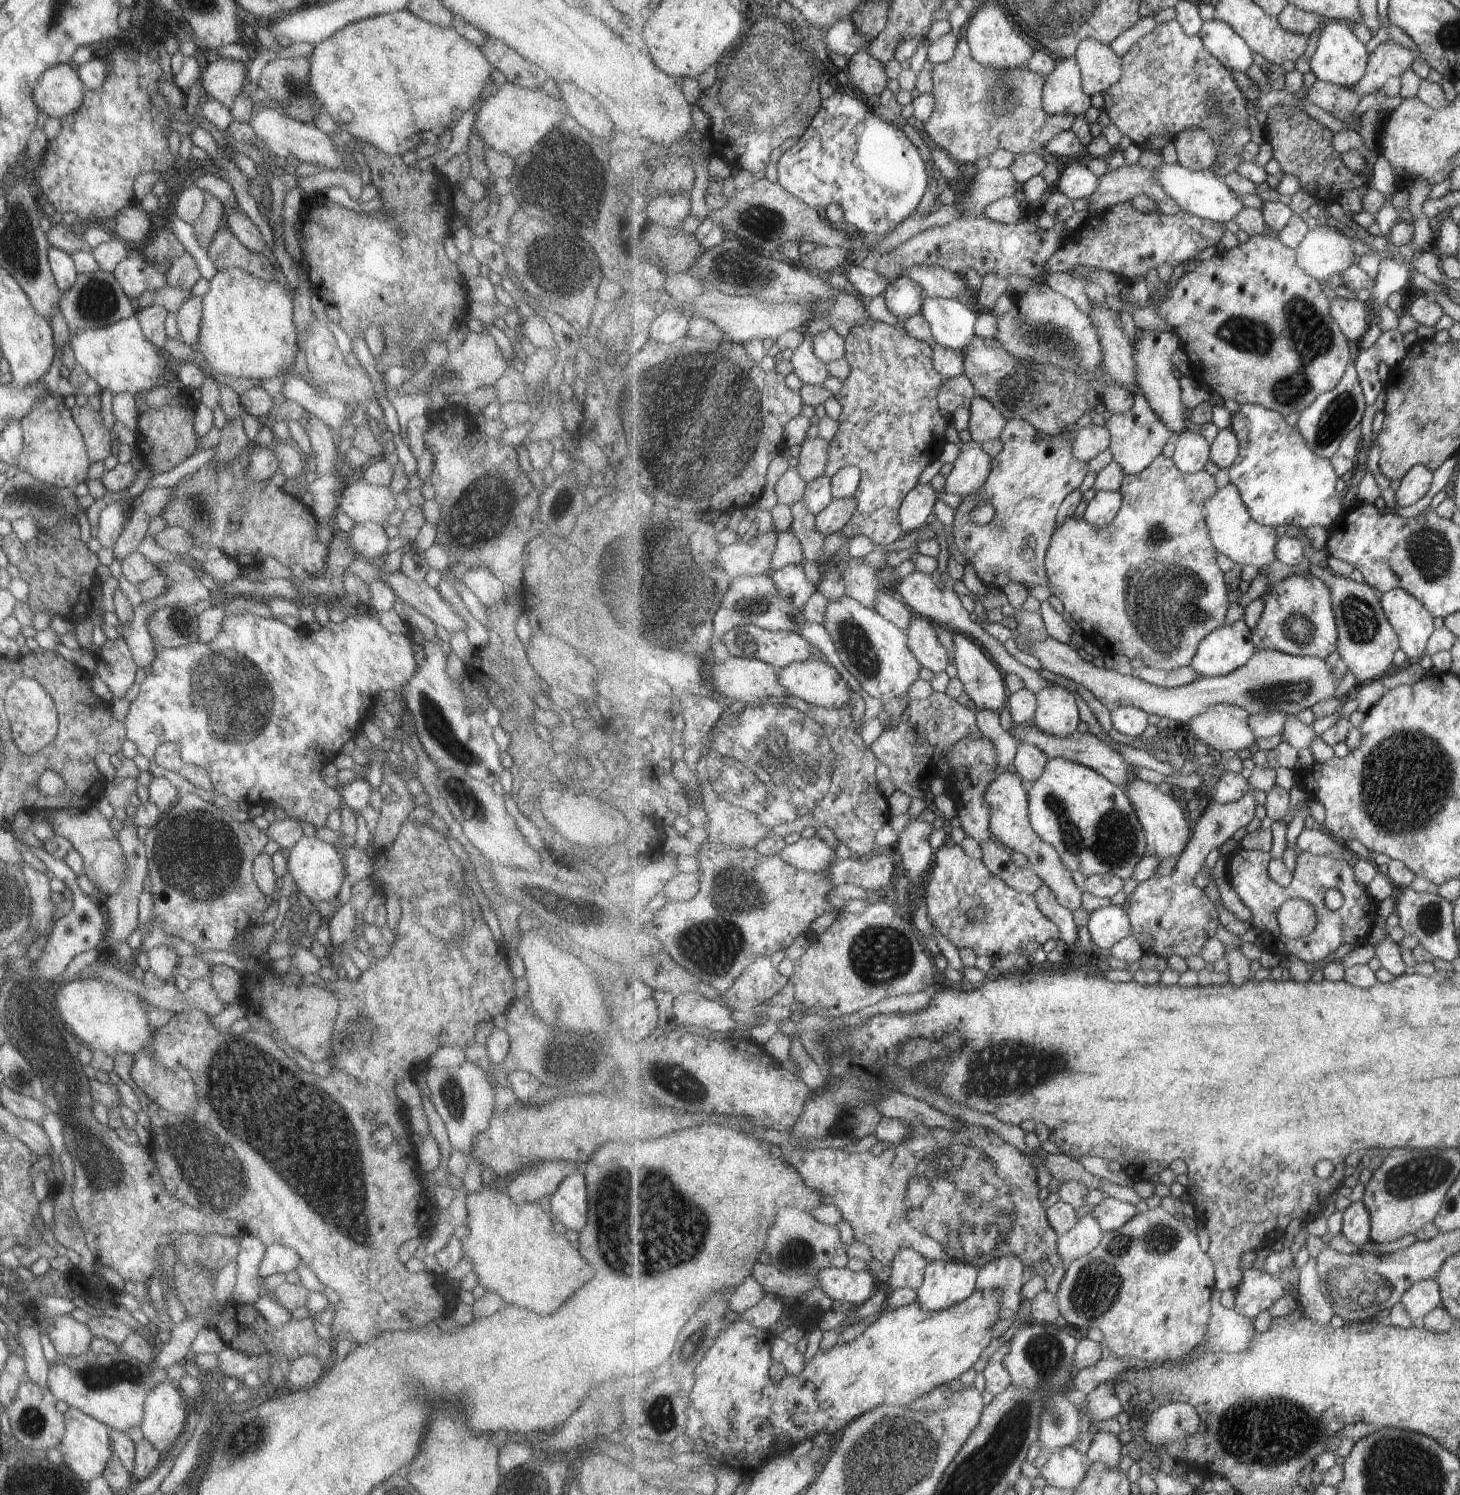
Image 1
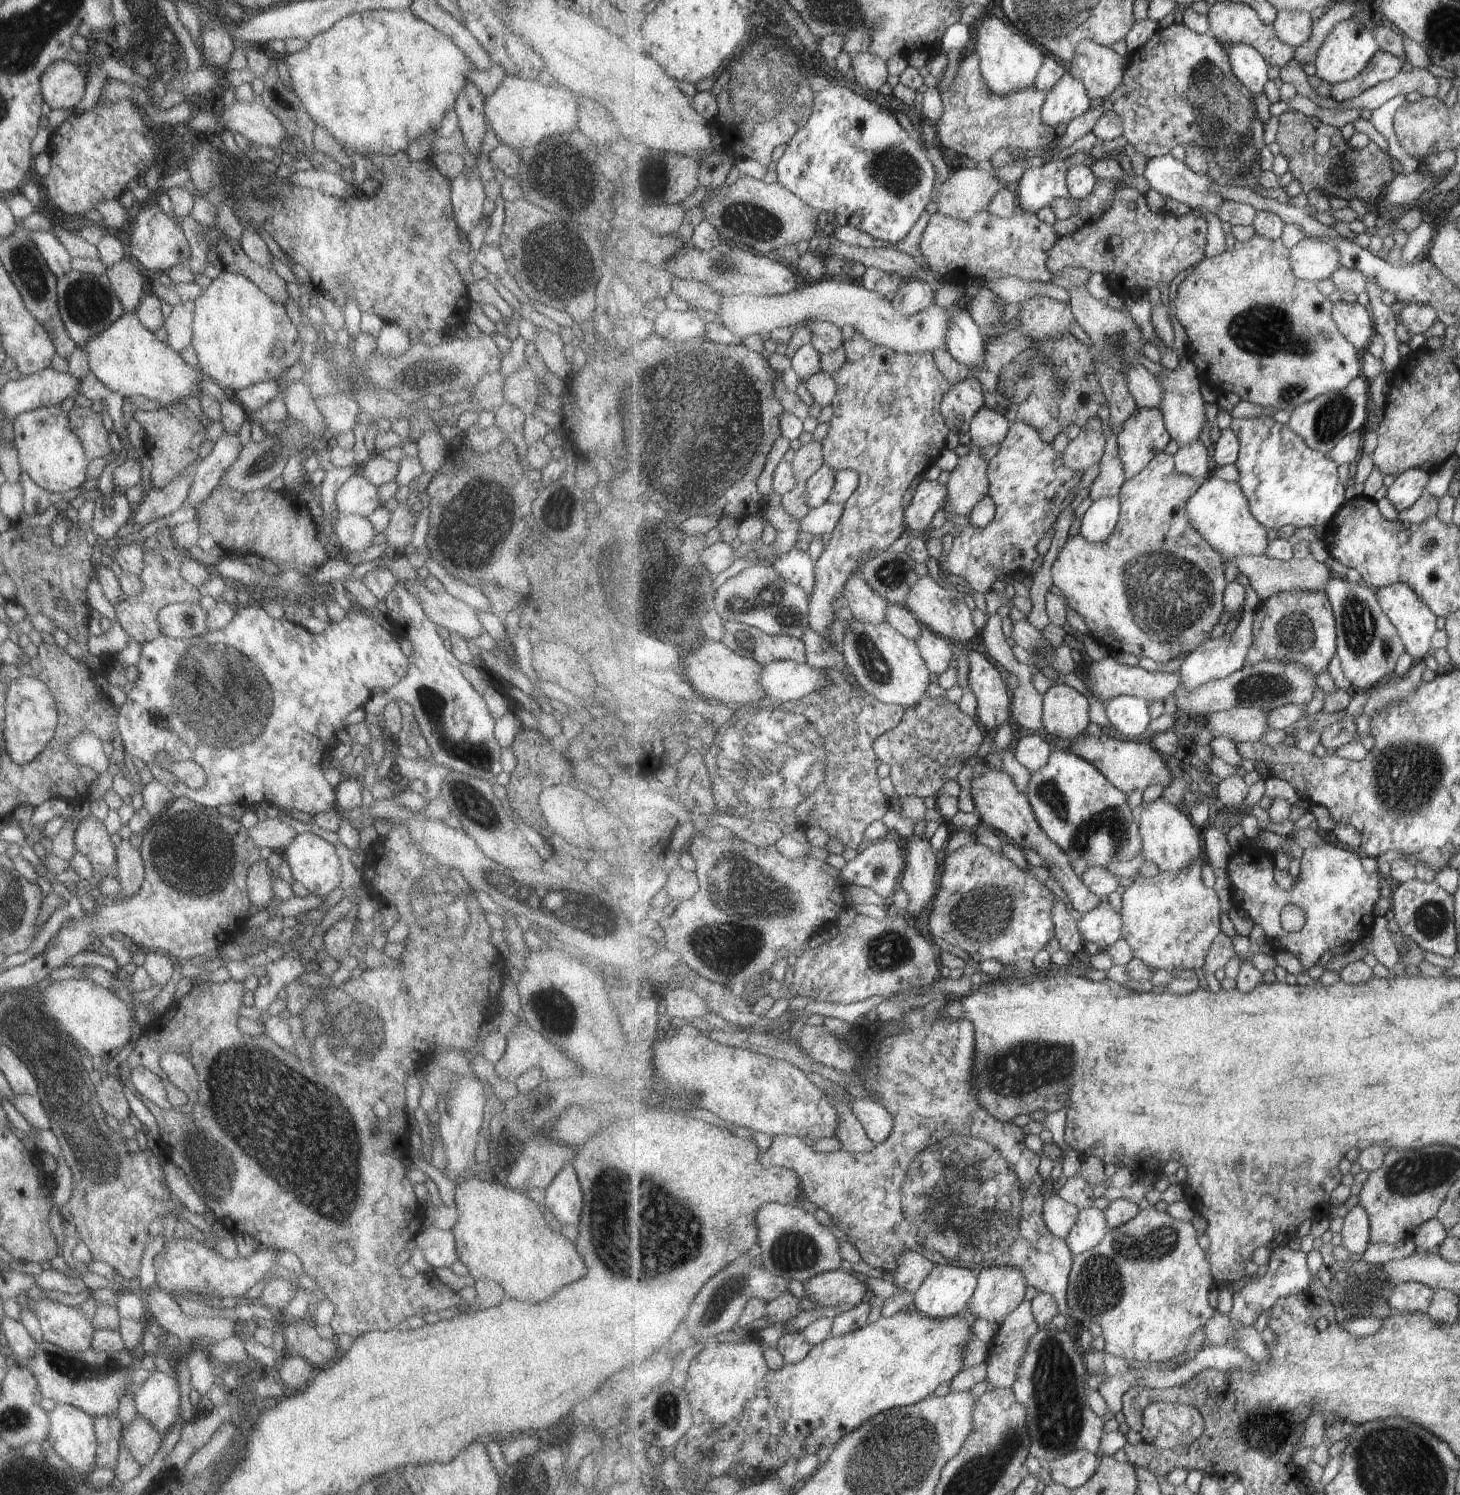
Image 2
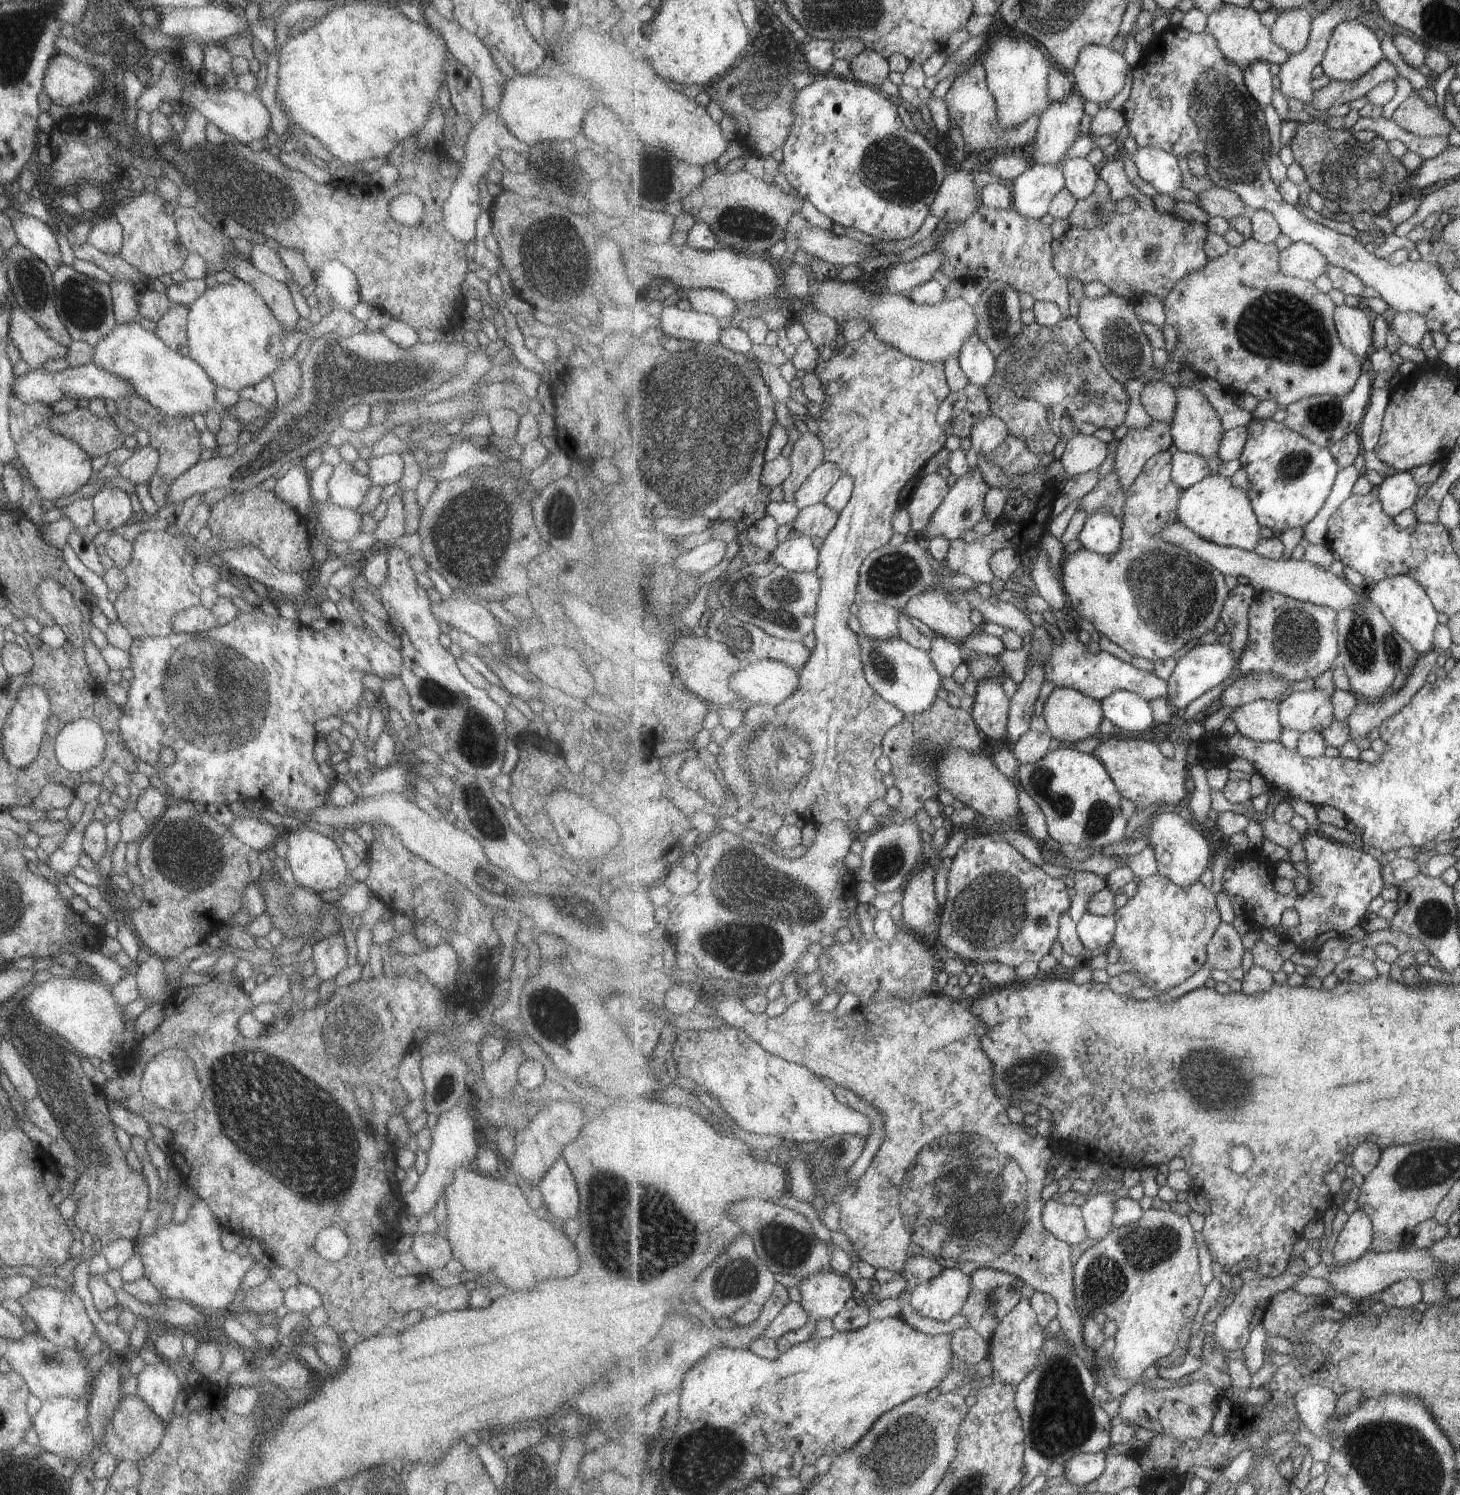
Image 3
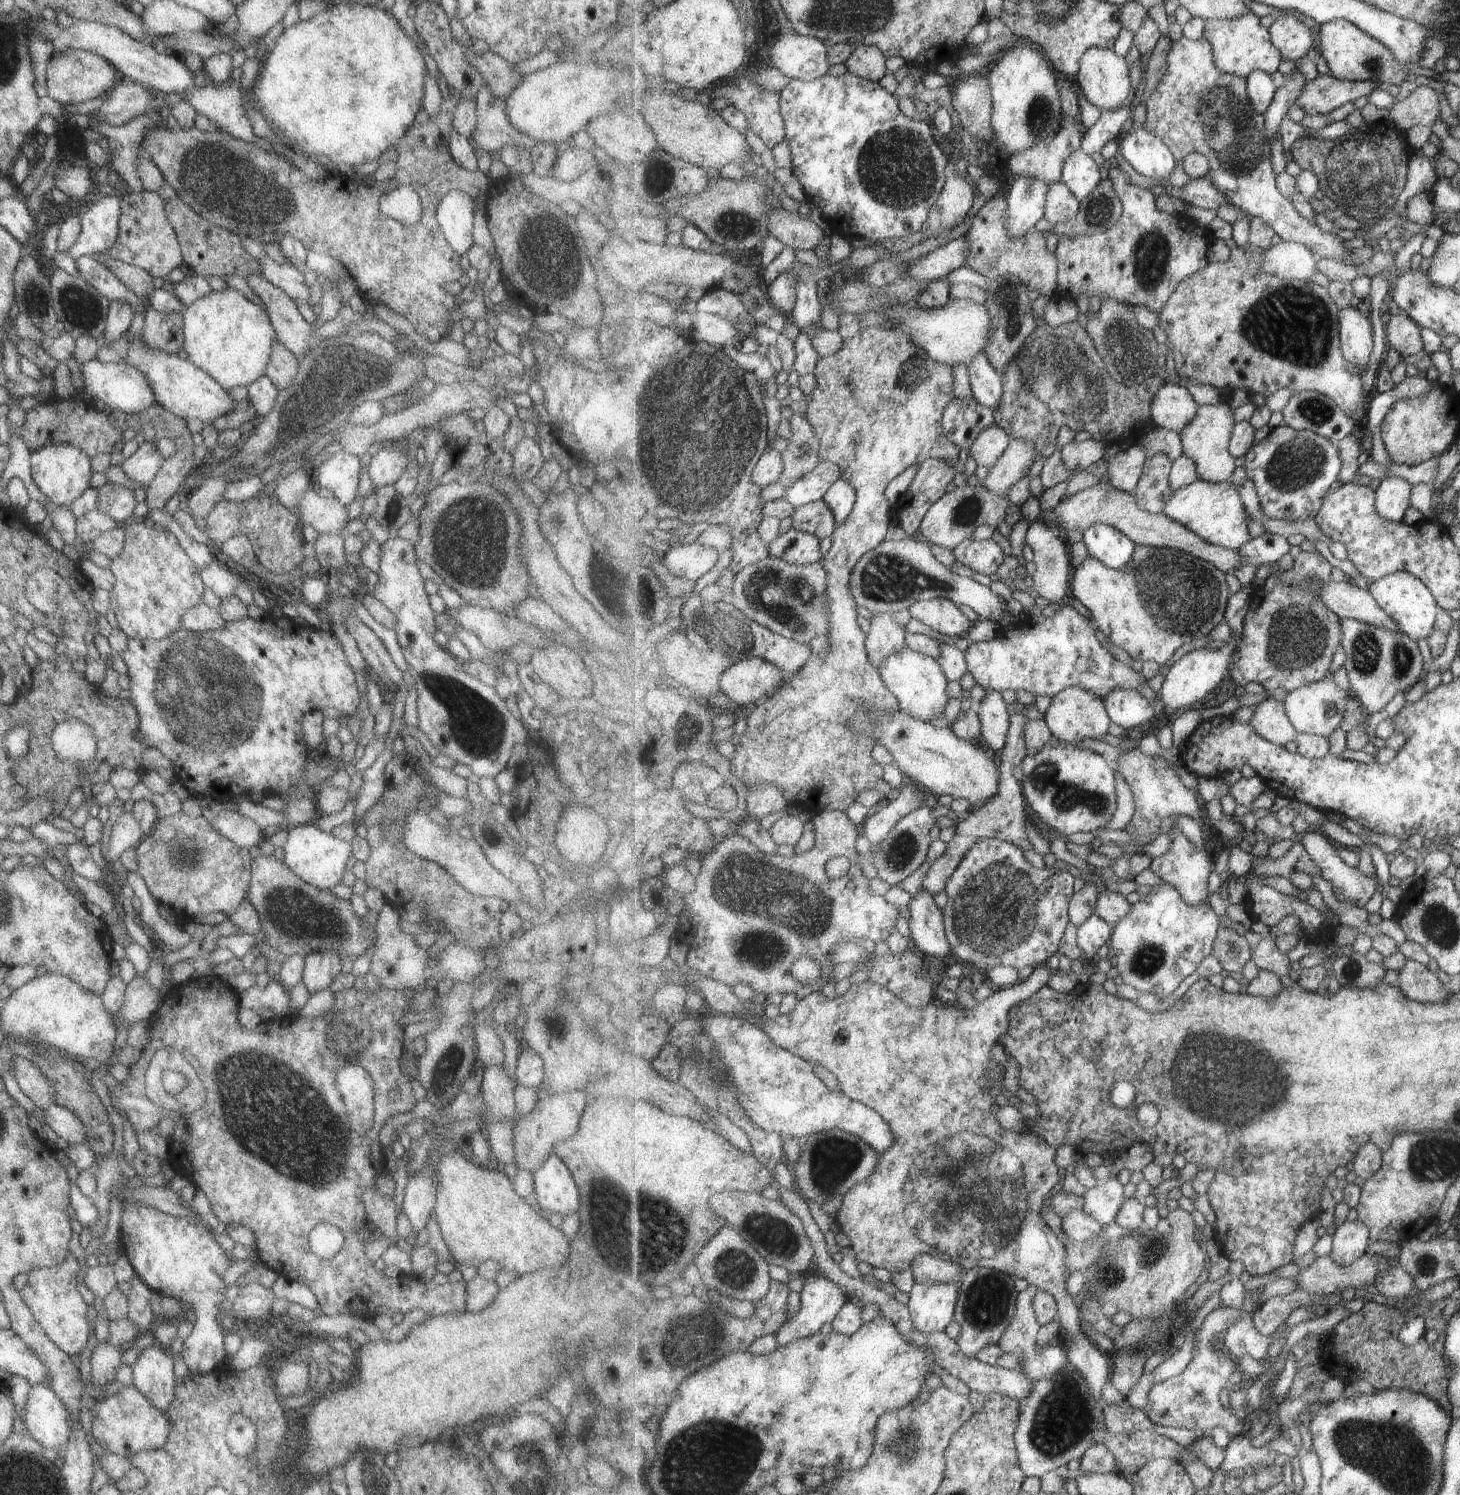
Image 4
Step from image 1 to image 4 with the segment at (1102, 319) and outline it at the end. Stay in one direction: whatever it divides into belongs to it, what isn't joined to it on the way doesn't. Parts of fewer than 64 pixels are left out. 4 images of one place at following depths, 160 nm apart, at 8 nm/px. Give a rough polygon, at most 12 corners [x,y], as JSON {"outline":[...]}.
{"outline":[[1167,382],[1154,396],[1155,427],[1181,432],[1199,407],[1186,386]]}

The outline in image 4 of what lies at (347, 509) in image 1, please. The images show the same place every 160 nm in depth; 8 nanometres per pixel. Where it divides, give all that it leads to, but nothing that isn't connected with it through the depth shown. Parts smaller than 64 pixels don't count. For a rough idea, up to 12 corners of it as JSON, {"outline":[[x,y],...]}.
{"outline":[[341,450],[315,466],[311,481],[345,506],[356,497],[358,457]]}

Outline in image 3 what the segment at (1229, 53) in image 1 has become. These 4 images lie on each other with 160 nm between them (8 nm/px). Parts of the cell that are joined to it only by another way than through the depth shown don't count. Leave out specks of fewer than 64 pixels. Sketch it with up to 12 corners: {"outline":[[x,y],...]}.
{"outline":[[1253,62],[1244,72],[1249,93],[1264,108],[1276,92],[1271,66]]}

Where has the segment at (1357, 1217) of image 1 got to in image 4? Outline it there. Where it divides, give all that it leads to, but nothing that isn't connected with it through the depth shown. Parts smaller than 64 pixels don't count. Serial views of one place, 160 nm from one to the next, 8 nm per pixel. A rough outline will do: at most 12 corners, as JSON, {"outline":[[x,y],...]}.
{"outline":[[1358,1218],[1333,1233],[1331,1258],[1353,1264],[1367,1252],[1370,1228]]}

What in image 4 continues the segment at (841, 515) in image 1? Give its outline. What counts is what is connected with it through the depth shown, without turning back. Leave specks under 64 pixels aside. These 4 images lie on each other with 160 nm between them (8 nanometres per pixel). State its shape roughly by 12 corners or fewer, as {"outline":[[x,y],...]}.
{"outline":[[821,499],[799,507],[791,528],[825,538],[838,523]]}

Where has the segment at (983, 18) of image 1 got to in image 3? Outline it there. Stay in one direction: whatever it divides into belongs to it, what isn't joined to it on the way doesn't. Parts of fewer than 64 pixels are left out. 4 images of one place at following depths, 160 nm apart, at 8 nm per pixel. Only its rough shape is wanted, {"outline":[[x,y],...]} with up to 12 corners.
{"outline":[[1001,34],[985,54],[1000,123],[1019,127],[1052,103],[1052,64]]}

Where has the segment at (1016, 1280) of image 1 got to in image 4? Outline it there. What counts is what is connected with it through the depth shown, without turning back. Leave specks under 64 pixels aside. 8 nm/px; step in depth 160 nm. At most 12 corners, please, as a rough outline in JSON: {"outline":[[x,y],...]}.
{"outline":[[967,1271],[956,1321],[975,1357],[998,1344],[1016,1313],[1015,1277]]}

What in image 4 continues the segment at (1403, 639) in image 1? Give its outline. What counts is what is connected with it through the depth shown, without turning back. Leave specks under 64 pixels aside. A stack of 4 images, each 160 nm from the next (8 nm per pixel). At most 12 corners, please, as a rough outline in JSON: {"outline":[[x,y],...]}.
{"outline":[[1419,577],[1369,582],[1381,608],[1416,641],[1434,634],[1441,607]]}

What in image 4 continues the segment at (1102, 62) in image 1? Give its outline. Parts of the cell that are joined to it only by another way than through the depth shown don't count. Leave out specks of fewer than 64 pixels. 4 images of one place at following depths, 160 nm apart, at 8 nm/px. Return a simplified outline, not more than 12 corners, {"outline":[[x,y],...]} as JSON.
{"outline":[[1113,49],[1083,55],[1076,82],[1087,100],[1116,110],[1133,86]]}

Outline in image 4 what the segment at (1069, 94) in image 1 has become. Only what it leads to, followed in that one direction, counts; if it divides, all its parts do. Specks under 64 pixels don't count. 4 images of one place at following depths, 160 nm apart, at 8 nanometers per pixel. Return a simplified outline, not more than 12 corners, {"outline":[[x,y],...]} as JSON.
{"outline":[[1065,116],[1051,138],[1010,156],[1015,179],[1061,182],[1085,125]]}

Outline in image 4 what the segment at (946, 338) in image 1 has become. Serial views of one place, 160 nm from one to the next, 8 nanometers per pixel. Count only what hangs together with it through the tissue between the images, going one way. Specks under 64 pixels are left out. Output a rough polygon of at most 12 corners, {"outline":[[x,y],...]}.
{"outline":[[985,351],[968,367],[974,397],[996,409],[1003,374]]}

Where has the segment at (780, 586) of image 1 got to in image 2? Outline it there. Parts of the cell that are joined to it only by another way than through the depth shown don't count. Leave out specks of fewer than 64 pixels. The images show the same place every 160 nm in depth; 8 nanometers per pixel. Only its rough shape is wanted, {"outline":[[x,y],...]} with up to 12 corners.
{"outline":[[791,548],[774,568],[813,593],[816,564],[809,552]]}

